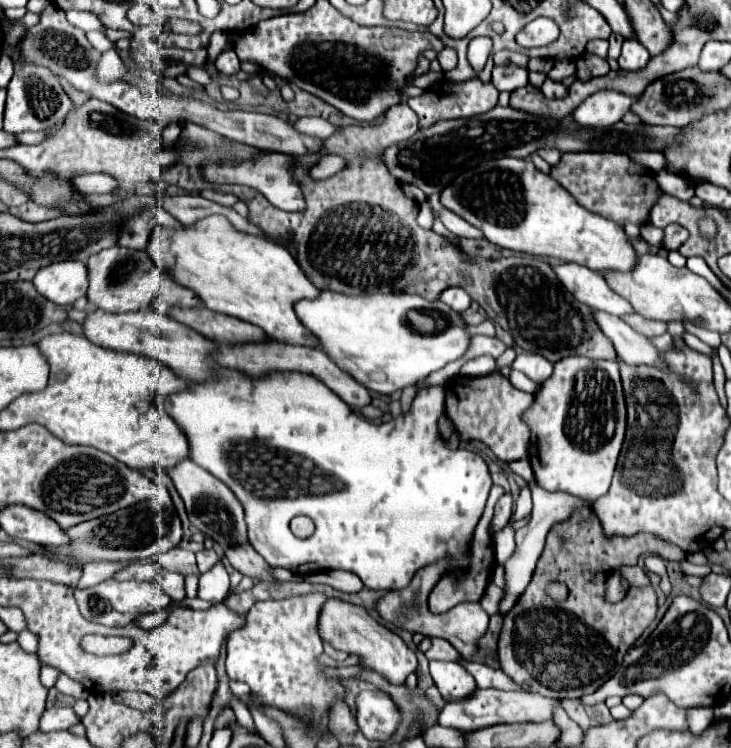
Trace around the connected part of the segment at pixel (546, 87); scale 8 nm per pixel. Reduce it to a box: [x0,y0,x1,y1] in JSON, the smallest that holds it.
[542,79,568,99]

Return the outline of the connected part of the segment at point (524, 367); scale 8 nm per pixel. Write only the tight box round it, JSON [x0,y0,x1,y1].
[510,355,552,383]

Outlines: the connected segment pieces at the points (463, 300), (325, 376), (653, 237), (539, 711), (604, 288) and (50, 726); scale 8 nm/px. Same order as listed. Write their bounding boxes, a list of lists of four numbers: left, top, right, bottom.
[[440,287,472,313],[216,341,372,407],[640,225,662,247],[438,689,554,731],[554,263,636,317],[40,707,82,731]]

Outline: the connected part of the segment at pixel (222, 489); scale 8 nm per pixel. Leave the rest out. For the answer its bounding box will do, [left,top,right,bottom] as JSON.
[166,461,250,549]

